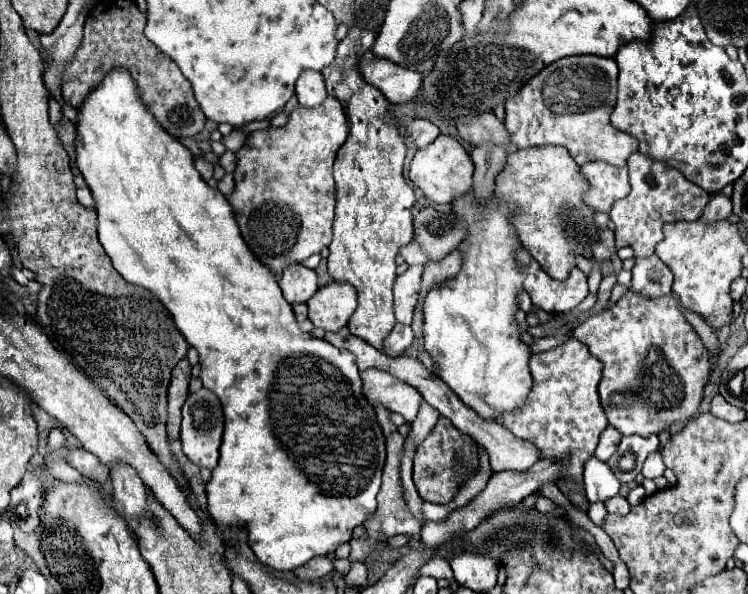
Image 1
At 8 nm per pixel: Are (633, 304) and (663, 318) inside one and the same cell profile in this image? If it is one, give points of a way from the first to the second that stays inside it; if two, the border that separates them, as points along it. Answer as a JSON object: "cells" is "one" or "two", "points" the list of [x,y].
{"cells":"one","points":[[647,303]]}

